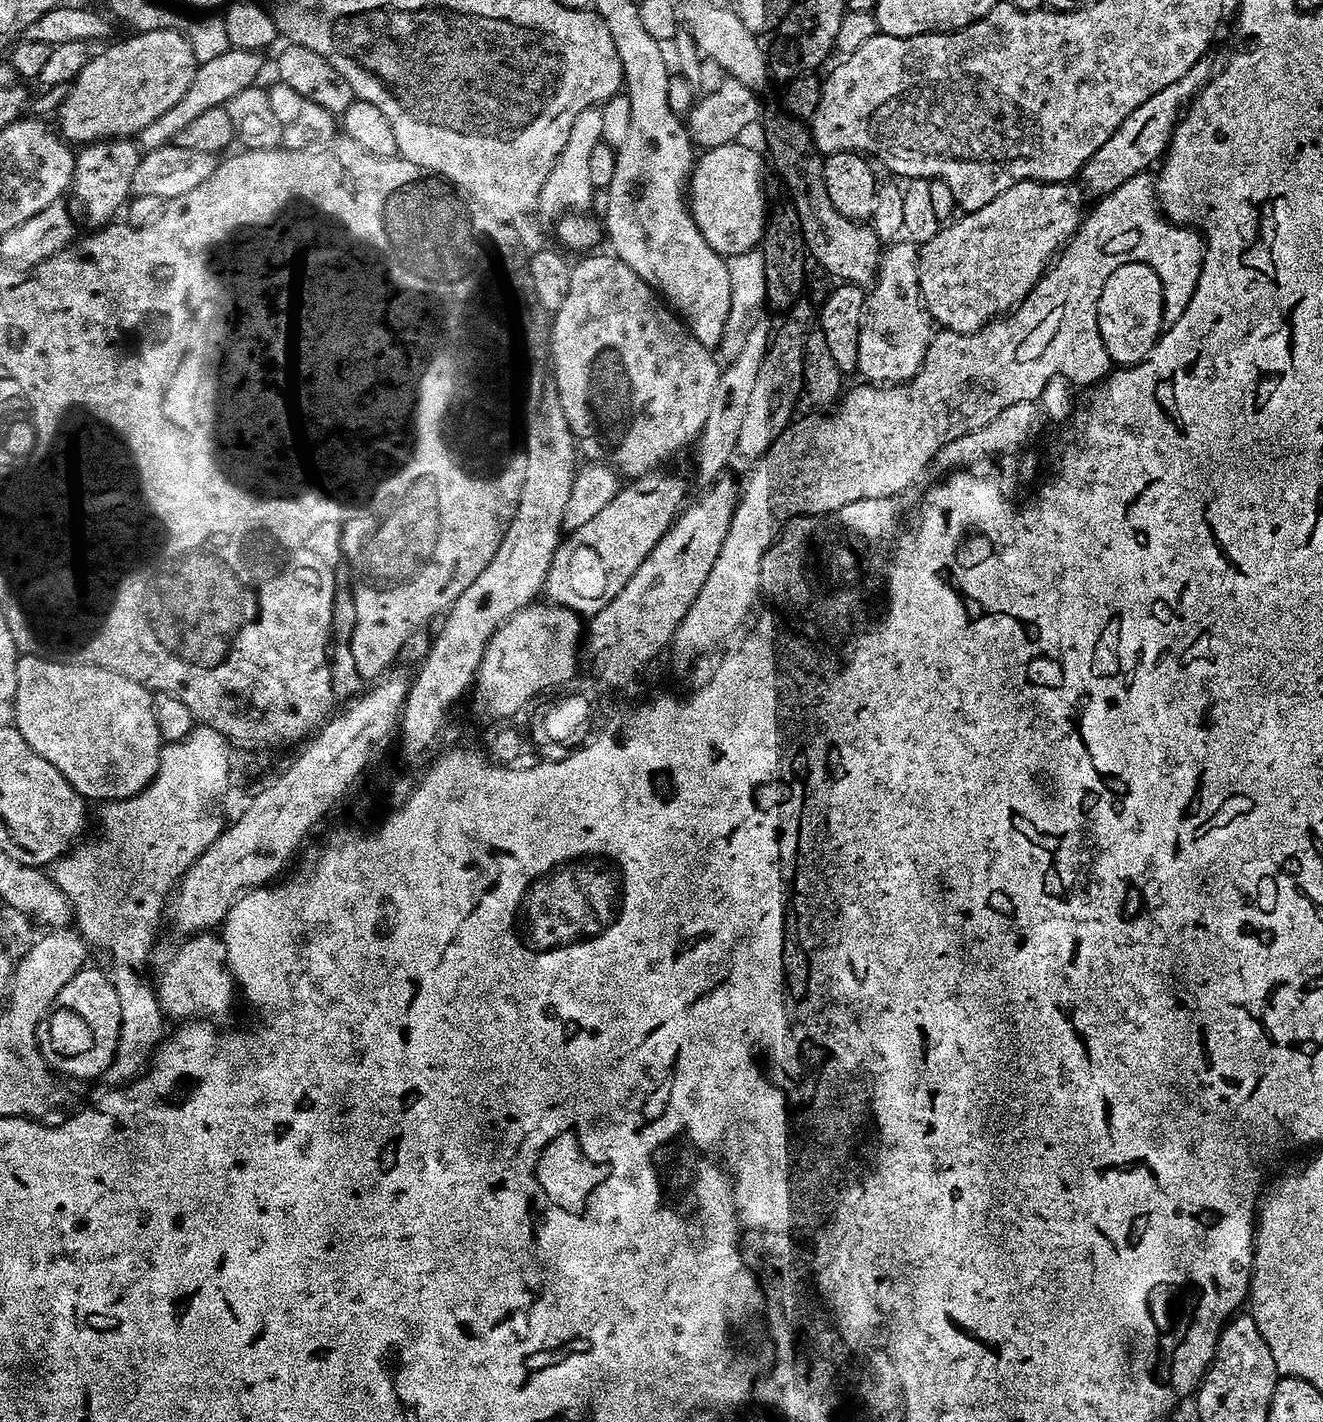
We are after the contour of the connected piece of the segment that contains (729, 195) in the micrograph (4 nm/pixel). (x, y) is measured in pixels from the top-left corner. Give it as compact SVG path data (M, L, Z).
M744 142L701 151L692 165L690 207L694 222L714 251L731 258L737 252L755 249L763 241L766 227L759 154L747 148Z

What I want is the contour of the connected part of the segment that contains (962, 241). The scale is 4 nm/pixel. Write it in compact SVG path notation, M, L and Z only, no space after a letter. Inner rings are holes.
M1024 180L1011 183L1004 192L998 194L992 201L987 202L986 206L973 212L964 212L961 220L953 219L953 224L945 223L934 238L927 240L919 249L920 253L920 292L924 295L924 302L928 305L928 310L932 314L933 321L937 325L953 332L976 332L977 329L984 327L989 320L1013 309L1021 300L1028 297L1034 285L1040 280L1044 269L1048 267L1050 261L1059 253L1060 249L1072 239L1076 229L1080 226L1082 219L1082 208L1080 212L1080 194L1079 187L1071 188L1073 185L1068 182L1045 182L1043 180Z

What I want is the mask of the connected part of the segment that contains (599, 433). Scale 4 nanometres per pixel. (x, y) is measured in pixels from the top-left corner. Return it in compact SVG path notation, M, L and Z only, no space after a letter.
M588 254L583 258L585 260L580 260L577 264L573 263L570 268L570 286L568 287L568 293L566 298L562 298L562 306L558 306L558 310L551 317L552 319L552 372L556 377L554 377L554 383L556 389L558 390L558 398L562 398L562 410L566 410L566 422L570 422L570 430L573 436L576 437L576 443L578 445L579 451L584 452L588 456L609 456L611 463L615 465L617 469L619 467L625 472L625 477L635 478L644 475L646 472L651 472L657 466L663 462L667 456L672 456L675 452L680 452L688 443L690 445L699 437L700 432L703 427L706 426L707 416L710 414L710 404L711 399L714 395L714 388L718 385L719 376L721 374L721 365L716 365L716 360L712 357L713 353L708 349L706 345L702 342L698 342L698 338L694 338L694 334L688 328L687 324L680 319L679 315L657 293L647 284L642 278L638 278L638 274L634 274L634 270L630 270L630 266L626 266L626 262L622 262L614 254L607 254L608 256L592 256L596 254Z

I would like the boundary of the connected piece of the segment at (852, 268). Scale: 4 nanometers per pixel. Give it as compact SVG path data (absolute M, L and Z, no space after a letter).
M803 119L776 120L772 124L772 129L768 132L768 148L772 151L772 160L776 163L776 168L780 171L780 176L784 179L784 184L788 187L788 192L792 195L791 207L800 225L800 234L804 241L807 255L817 260L826 271L832 276L840 276L841 281L869 285L876 274L876 266L880 263L882 251L882 240L875 228L865 226L859 228L857 221L853 217L845 216L834 206L830 200L830 194L826 190L826 178L824 177L824 156L816 148L812 141L812 133L809 125Z

